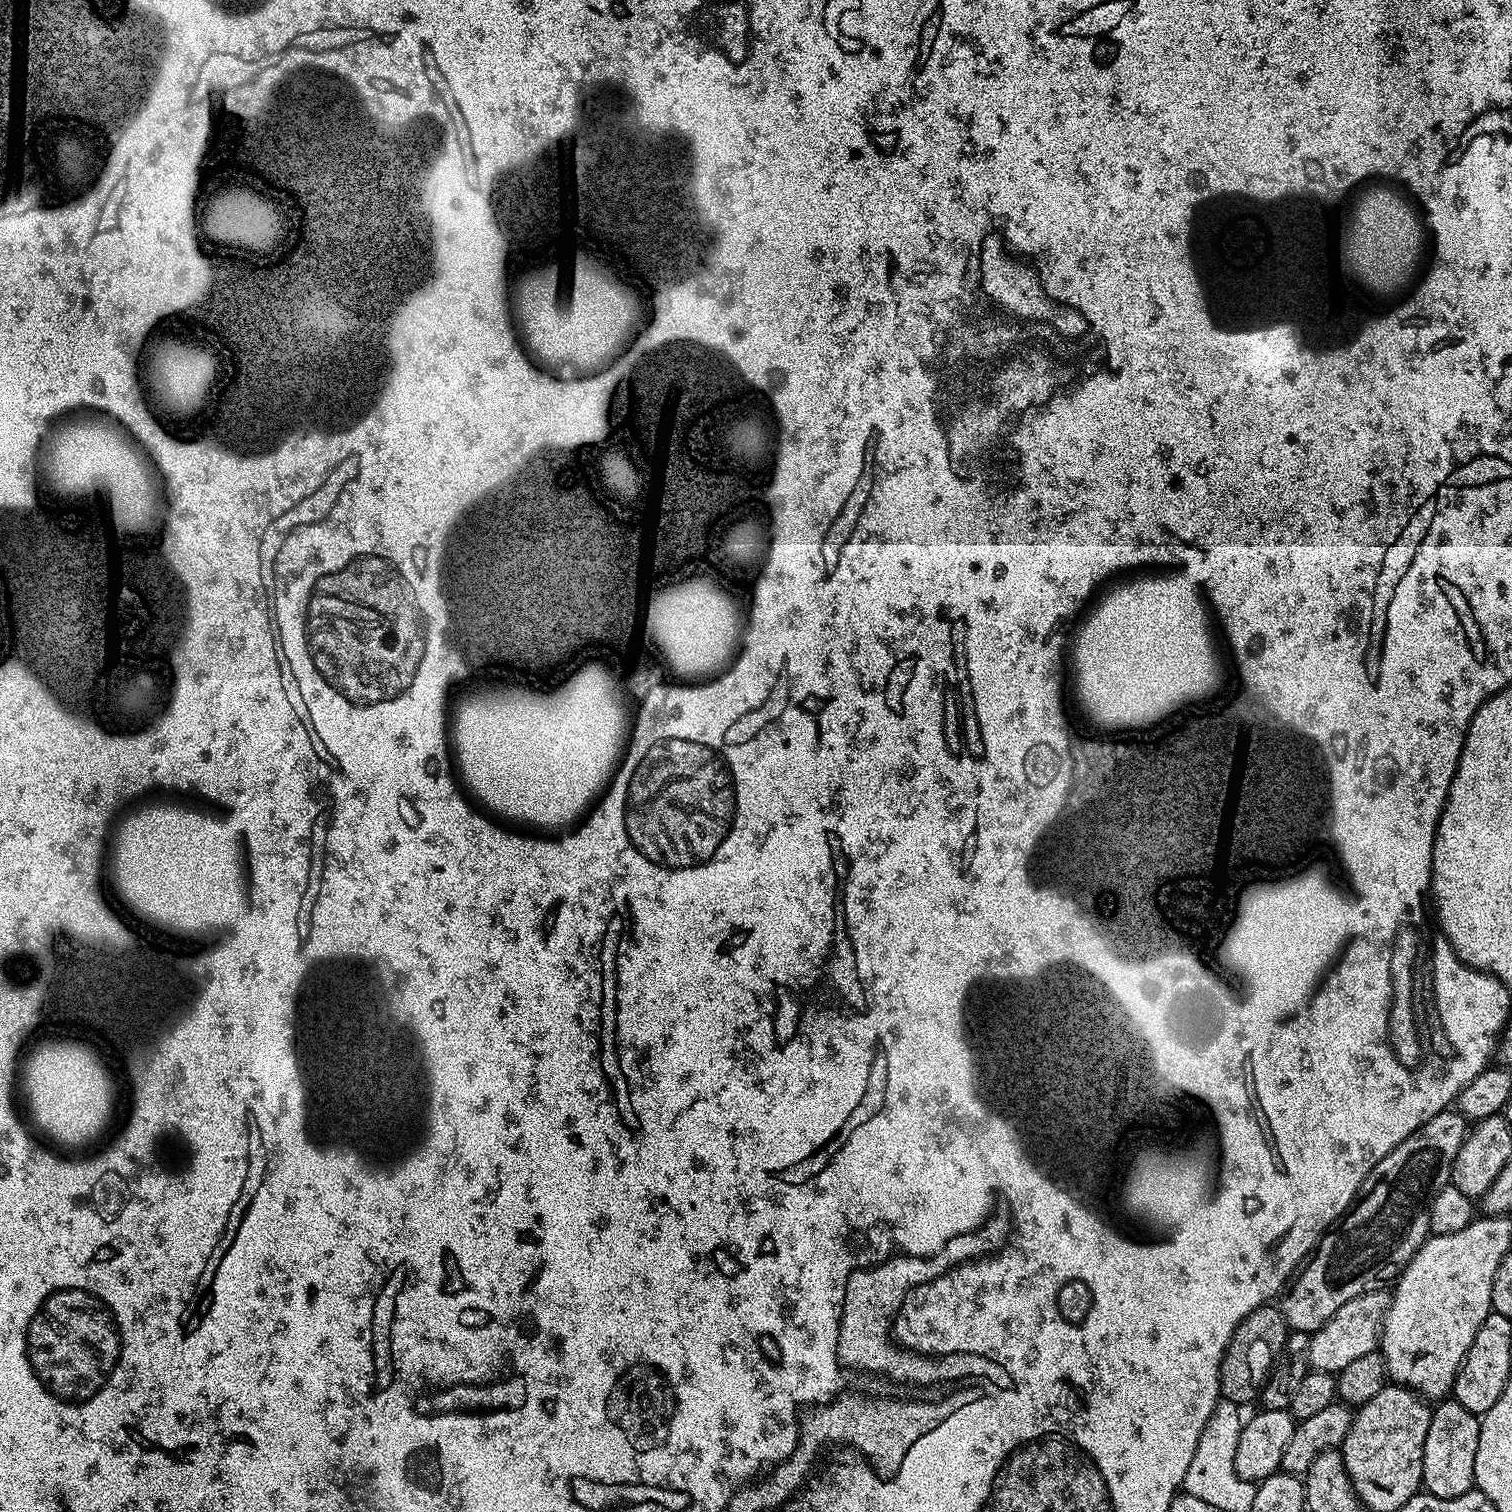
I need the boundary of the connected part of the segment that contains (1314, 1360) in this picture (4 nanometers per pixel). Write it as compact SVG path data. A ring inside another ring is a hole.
M1384 1290L1358 1294L1341 1306L1338 1314L1326 1322L1317 1332L1311 1333L1308 1346L1309 1365L1317 1372L1339 1374L1350 1362L1362 1358L1362 1354L1377 1351L1380 1343L1380 1329L1384 1327L1384 1316L1388 1312L1389 1293Z

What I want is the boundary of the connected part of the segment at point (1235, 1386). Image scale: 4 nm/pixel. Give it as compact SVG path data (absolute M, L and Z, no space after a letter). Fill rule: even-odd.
M1265 1306L1250 1313L1234 1330L1224 1351L1220 1363L1221 1397L1239 1406L1246 1406L1251 1400L1255 1401L1268 1383L1268 1373L1271 1372L1276 1357L1284 1351L1289 1331L1288 1323L1284 1321L1279 1307Z

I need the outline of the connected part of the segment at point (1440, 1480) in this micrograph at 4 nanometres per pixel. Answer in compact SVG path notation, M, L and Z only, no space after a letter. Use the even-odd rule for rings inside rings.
M1454 1398L1445 1399L1432 1408L1430 1430L1426 1430L1426 1446L1422 1454L1422 1488L1438 1498L1458 1498L1473 1491L1474 1458L1478 1454L1481 1417Z

